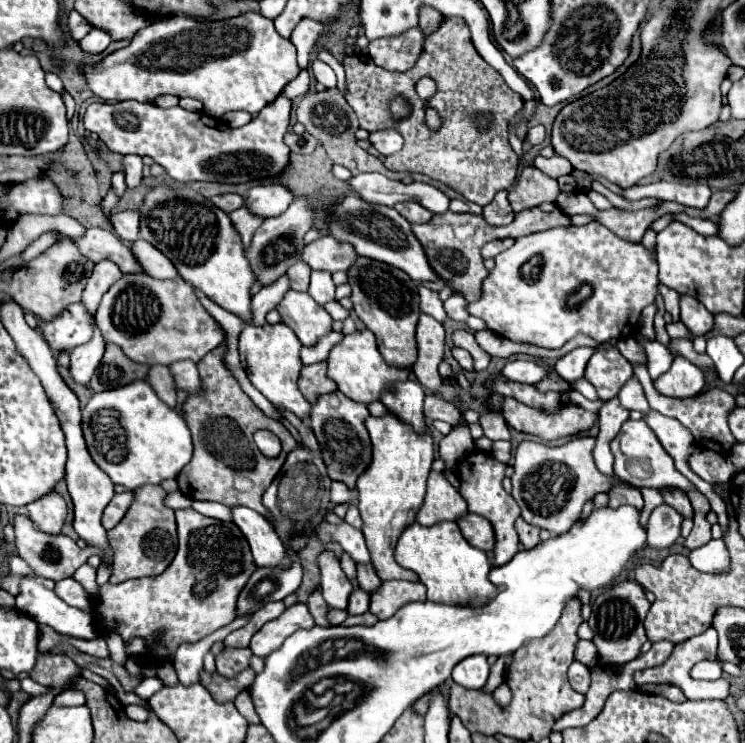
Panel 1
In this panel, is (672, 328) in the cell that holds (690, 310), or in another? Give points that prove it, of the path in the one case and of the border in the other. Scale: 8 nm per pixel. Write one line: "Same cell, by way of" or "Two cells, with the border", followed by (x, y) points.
Two cells, with the border (680, 319), (681, 322), (683, 322), (683, 324), (685, 324), (685, 326), (689, 329), (689, 339)

